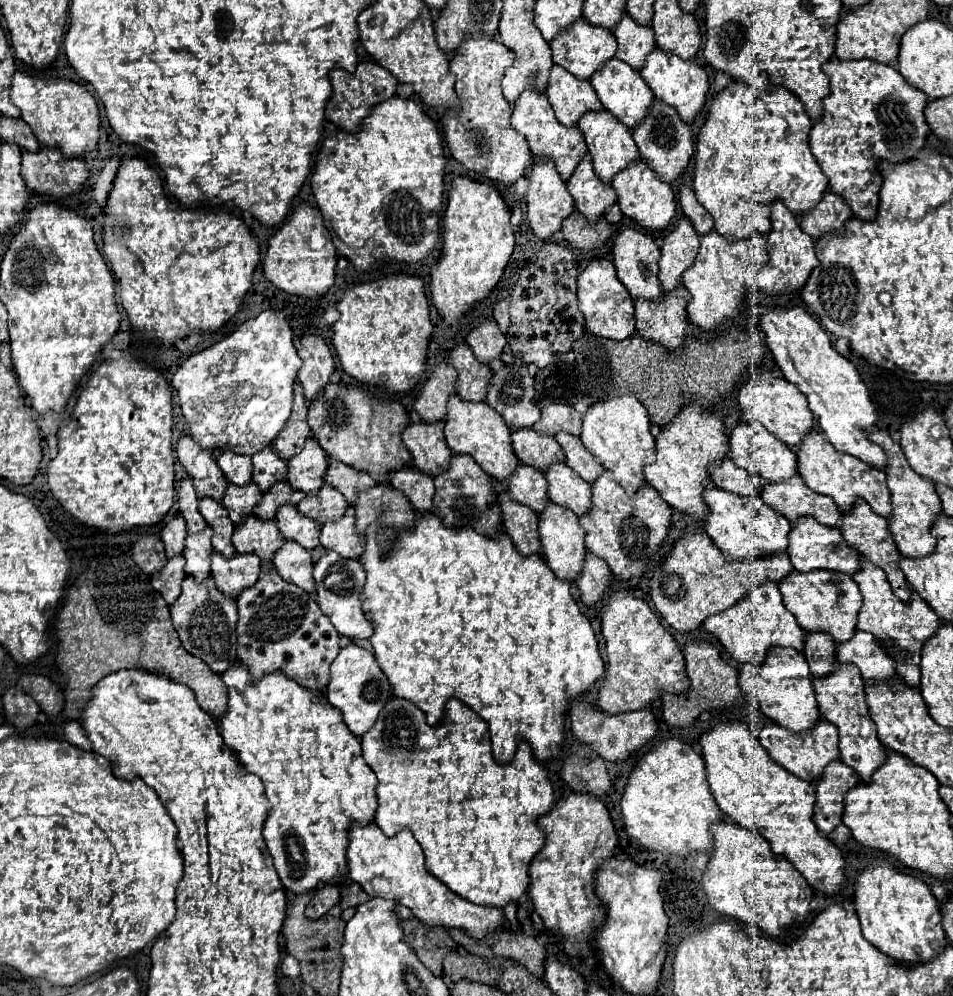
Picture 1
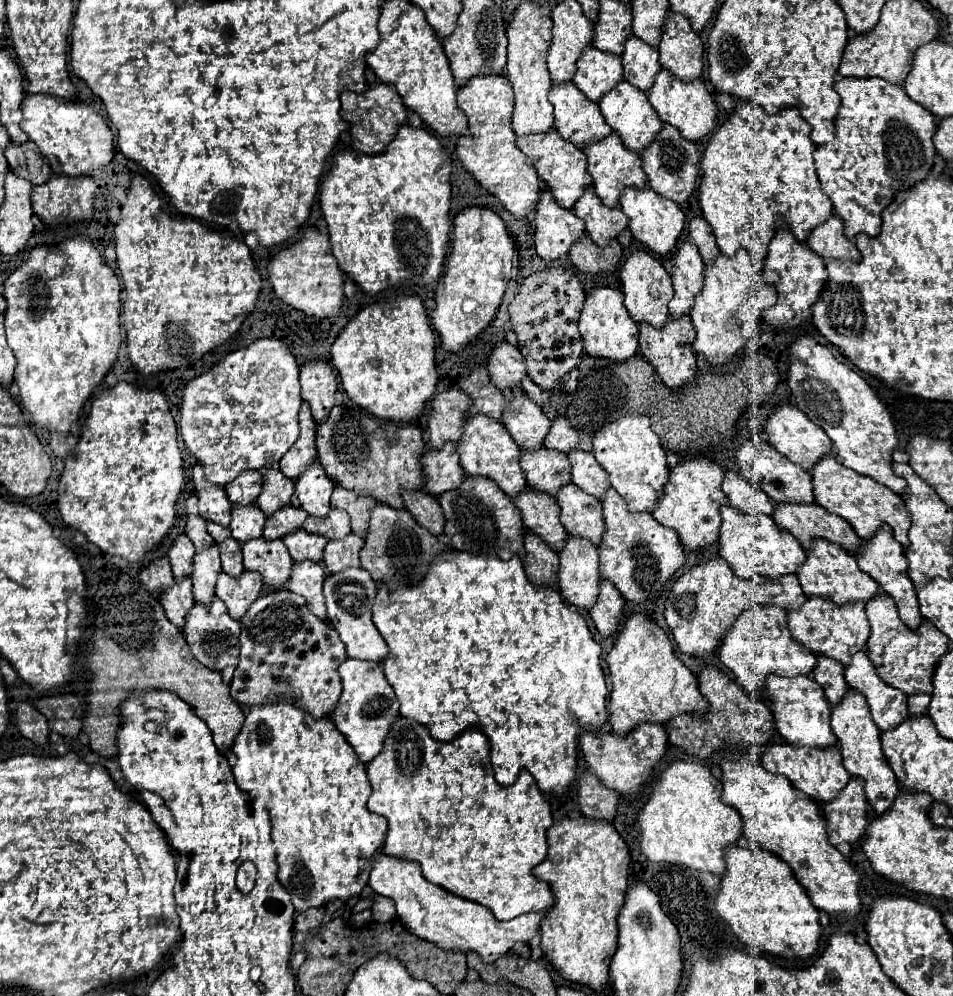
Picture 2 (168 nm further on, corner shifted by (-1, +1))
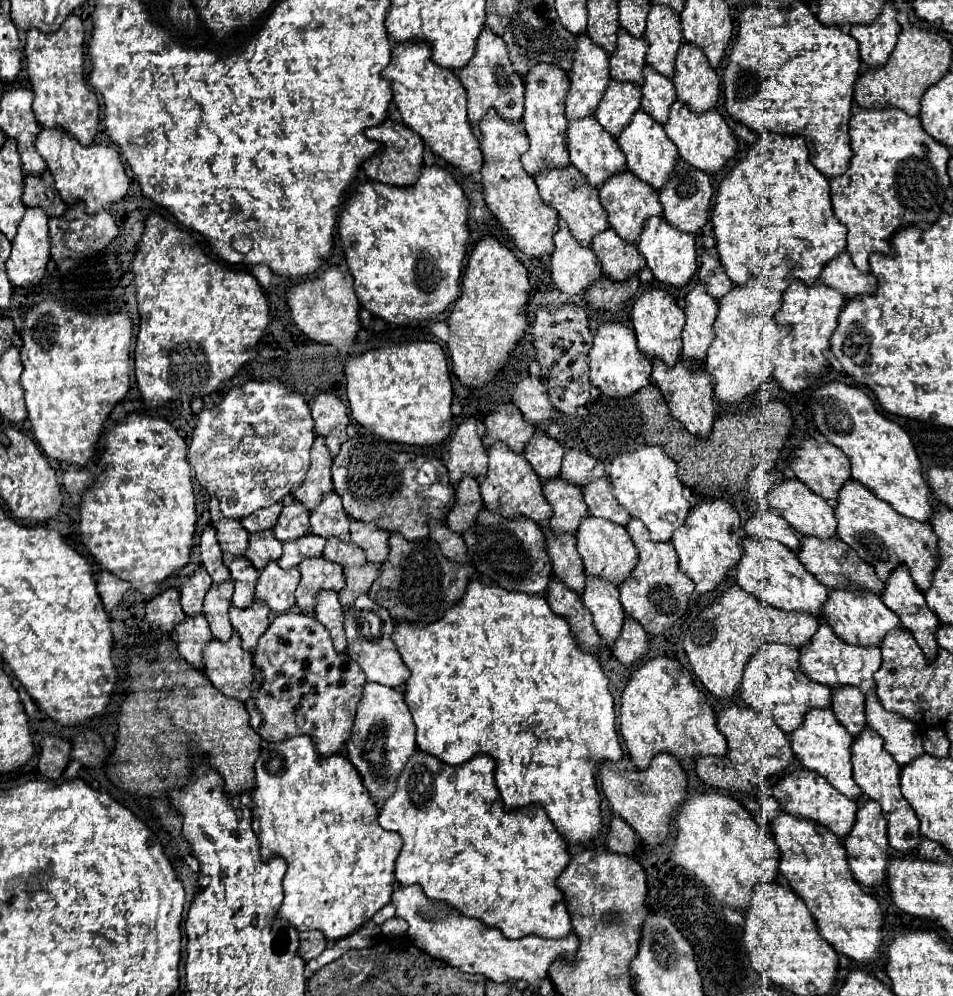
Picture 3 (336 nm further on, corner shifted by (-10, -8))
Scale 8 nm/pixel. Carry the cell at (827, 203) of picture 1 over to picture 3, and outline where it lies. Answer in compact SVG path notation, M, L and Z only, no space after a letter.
M848 251L836 255L824 265L824 271L820 275L828 287L834 287L838 293L844 293L846 299L868 295L876 291L876 277L872 273L862 273L854 267L852 257Z

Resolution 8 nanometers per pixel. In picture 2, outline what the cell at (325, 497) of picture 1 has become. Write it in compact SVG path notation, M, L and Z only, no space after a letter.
M333 508L327 518L309 516L303 524L303 530L311 532L311 534L319 534L327 540L343 540L343 536L347 536L351 532L351 526L349 526L347 512Z

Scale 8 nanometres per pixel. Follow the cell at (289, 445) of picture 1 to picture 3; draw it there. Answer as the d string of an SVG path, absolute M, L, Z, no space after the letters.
M318 435L310 449L310 469L306 473L306 479L292 493L294 499L304 503L306 509L310 509L310 511L320 503L320 497L324 493L334 489L332 477L330 477L330 465L332 465L332 455L328 453L324 437Z

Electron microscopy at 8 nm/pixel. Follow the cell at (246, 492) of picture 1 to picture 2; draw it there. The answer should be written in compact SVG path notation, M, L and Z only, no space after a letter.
M233 506L231 512L231 536L243 544L247 540L253 538L261 538L263 536L263 524L265 524L267 516L255 506Z

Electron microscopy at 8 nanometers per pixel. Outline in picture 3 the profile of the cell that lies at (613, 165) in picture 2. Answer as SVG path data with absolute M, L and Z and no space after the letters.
M622 171L622 173L614 173L608 177L608 181L604 181L598 189L600 193L600 201L608 213L608 221L610 227L624 237L630 243L636 243L640 237L640 229L644 225L644 221L650 215L662 215L662 205L658 201L658 193L644 181L640 181L634 173L630 171Z

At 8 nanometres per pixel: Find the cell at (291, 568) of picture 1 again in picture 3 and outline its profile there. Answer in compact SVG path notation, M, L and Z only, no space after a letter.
M318 591L316 593L316 607L314 607L314 615L316 619L330 631L332 641L336 651L344 651L346 649L346 635L344 635L344 627L342 627L342 605L338 601L336 591Z

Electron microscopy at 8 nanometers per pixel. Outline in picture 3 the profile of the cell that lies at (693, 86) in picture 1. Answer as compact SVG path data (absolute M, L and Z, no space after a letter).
M674 101L670 107L670 117L664 123L664 131L672 139L672 143L678 147L678 153L682 159L686 159L690 165L710 175L720 171L724 163L736 153L736 137L732 135L730 127L726 125L726 121L716 109L694 113L684 101Z

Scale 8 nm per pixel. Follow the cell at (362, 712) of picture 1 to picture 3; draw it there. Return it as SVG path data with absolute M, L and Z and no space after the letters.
M366 683L358 701L352 735L346 741L346 755L350 757L352 765L360 771L364 785L378 807L384 803L384 797L388 797L388 793L396 789L396 777L400 775L400 769L404 769L414 749L416 727L408 705L404 703L404 695L398 689L384 687L380 683Z

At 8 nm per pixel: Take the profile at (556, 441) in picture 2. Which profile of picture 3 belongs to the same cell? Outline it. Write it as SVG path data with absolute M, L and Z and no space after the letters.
M570 449L564 453L560 475L564 475L566 481L572 481L574 485L582 487L588 481L604 477L604 465L604 459L590 457L582 449Z

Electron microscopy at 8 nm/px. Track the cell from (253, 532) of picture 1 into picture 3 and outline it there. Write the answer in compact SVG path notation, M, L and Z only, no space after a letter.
M270 561L264 569L260 569L260 577L256 583L256 597L264 599L274 613L284 613L294 607L296 597L294 591L300 583L300 569L282 569L276 561Z

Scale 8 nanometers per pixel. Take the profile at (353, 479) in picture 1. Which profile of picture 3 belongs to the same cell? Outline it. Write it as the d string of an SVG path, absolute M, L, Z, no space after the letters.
M350 519L350 537L366 553L366 559L372 563L384 563L388 557L388 531L378 529L374 523L360 519Z

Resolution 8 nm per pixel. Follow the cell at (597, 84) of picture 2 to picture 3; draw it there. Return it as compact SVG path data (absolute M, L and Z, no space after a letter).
M610 79L594 117L610 135L618 137L620 129L628 125L632 113L636 113L638 107L640 107L640 87L628 81Z

